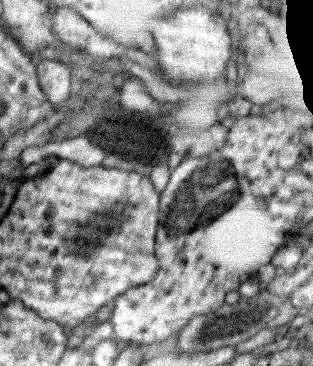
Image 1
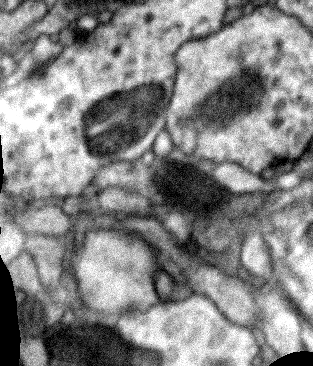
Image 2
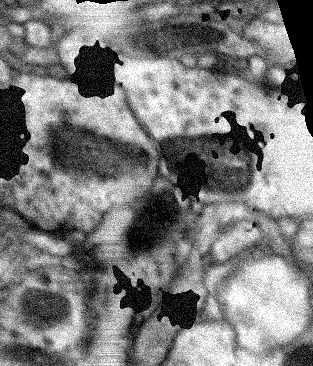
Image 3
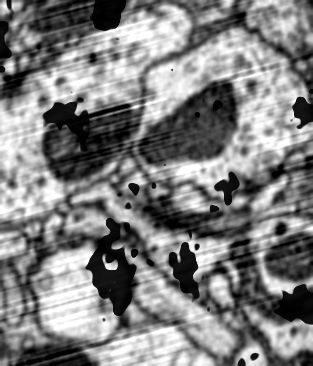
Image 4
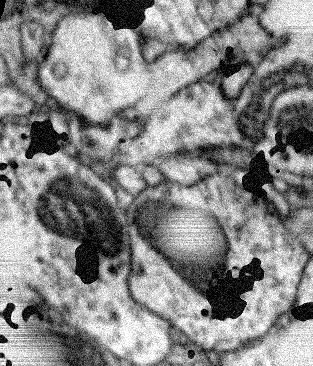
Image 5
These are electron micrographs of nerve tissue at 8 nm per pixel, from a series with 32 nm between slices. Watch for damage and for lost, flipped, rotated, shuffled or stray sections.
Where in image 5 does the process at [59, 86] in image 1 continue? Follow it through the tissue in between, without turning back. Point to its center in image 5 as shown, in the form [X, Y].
[235, 80]

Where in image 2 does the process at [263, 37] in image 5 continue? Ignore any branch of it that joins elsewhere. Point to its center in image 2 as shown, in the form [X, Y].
[233, 298]

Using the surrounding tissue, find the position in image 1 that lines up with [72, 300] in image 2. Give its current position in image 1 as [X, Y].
[231, 13]

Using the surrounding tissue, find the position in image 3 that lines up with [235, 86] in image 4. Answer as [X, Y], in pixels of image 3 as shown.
[39, 130]

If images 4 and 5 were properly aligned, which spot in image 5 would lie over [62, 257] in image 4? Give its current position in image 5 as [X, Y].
[72, 97]

